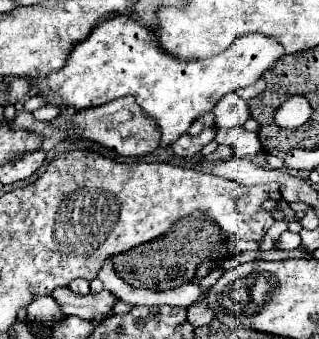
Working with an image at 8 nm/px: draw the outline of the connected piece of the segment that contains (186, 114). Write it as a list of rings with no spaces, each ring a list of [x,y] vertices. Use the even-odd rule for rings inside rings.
[[[114,17],[98,25],[98,29],[70,53],[70,61],[66,61],[62,73],[48,75],[48,89],[58,105],[76,111],[132,95],[144,115],[156,121],[160,145],[168,147],[188,131],[192,121],[212,111],[222,95],[252,85],[282,55],[284,49],[278,41],[264,35],[250,35],[250,43],[230,47],[210,59],[174,61],[174,57],[166,57],[166,53],[154,45],[154,37],[150,37],[146,25],[126,21],[126,17]]]

